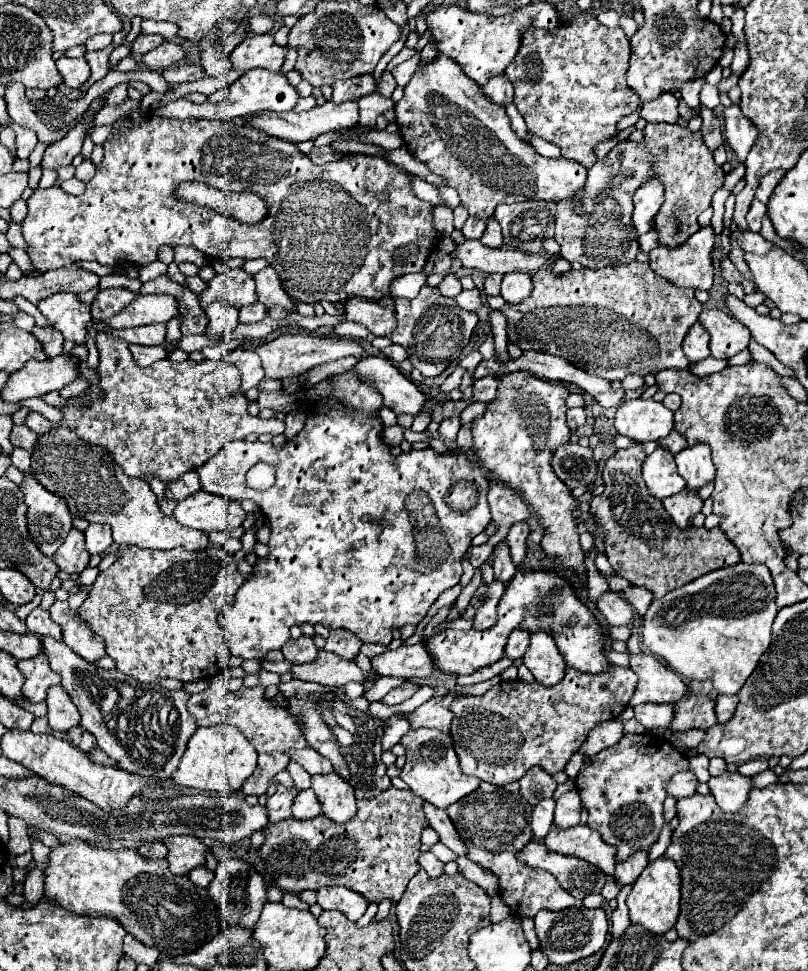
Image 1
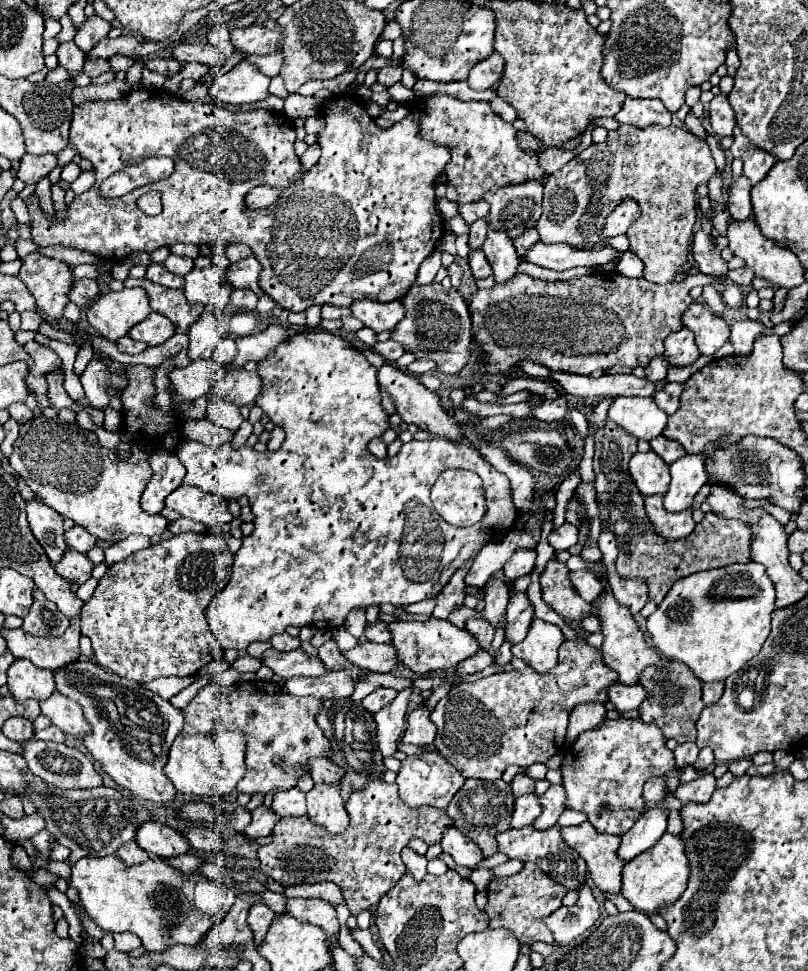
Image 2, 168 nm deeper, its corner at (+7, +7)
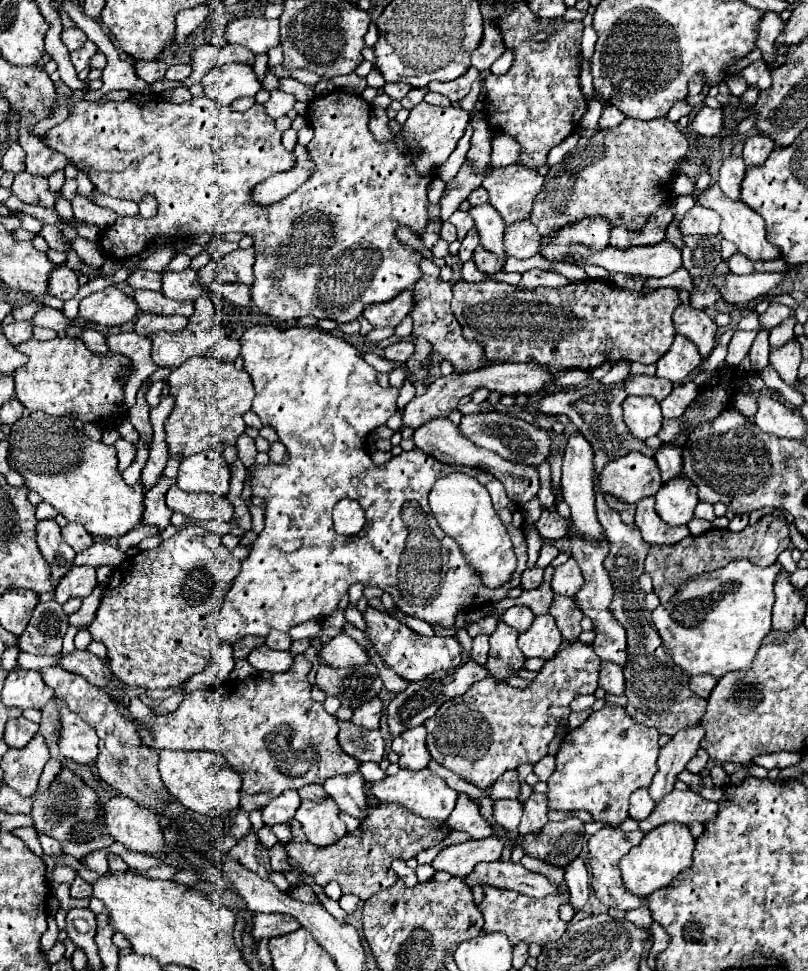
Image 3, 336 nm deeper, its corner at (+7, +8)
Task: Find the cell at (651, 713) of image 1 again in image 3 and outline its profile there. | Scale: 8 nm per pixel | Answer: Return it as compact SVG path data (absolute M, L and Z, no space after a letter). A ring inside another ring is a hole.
M602 662L600 688L604 688L604 690L610 692L610 694L624 696L624 674L622 674L622 668L616 666L616 664Z

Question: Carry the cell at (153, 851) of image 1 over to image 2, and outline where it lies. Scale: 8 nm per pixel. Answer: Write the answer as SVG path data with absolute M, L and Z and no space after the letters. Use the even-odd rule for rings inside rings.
M132 841L130 843L124 843L118 851L116 851L116 857L120 857L120 861L124 865L140 865L144 859L148 859L148 853L144 853L144 849L140 849L138 845L134 845Z

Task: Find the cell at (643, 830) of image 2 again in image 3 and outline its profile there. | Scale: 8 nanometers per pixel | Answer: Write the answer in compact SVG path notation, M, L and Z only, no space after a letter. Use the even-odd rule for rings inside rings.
M690 728L684 732L678 732L662 750L658 756L658 772L648 786L648 792L654 802L660 802L666 794L672 792L674 782L678 780L678 774L686 770L686 764L700 748L700 740L704 736L702 728Z

